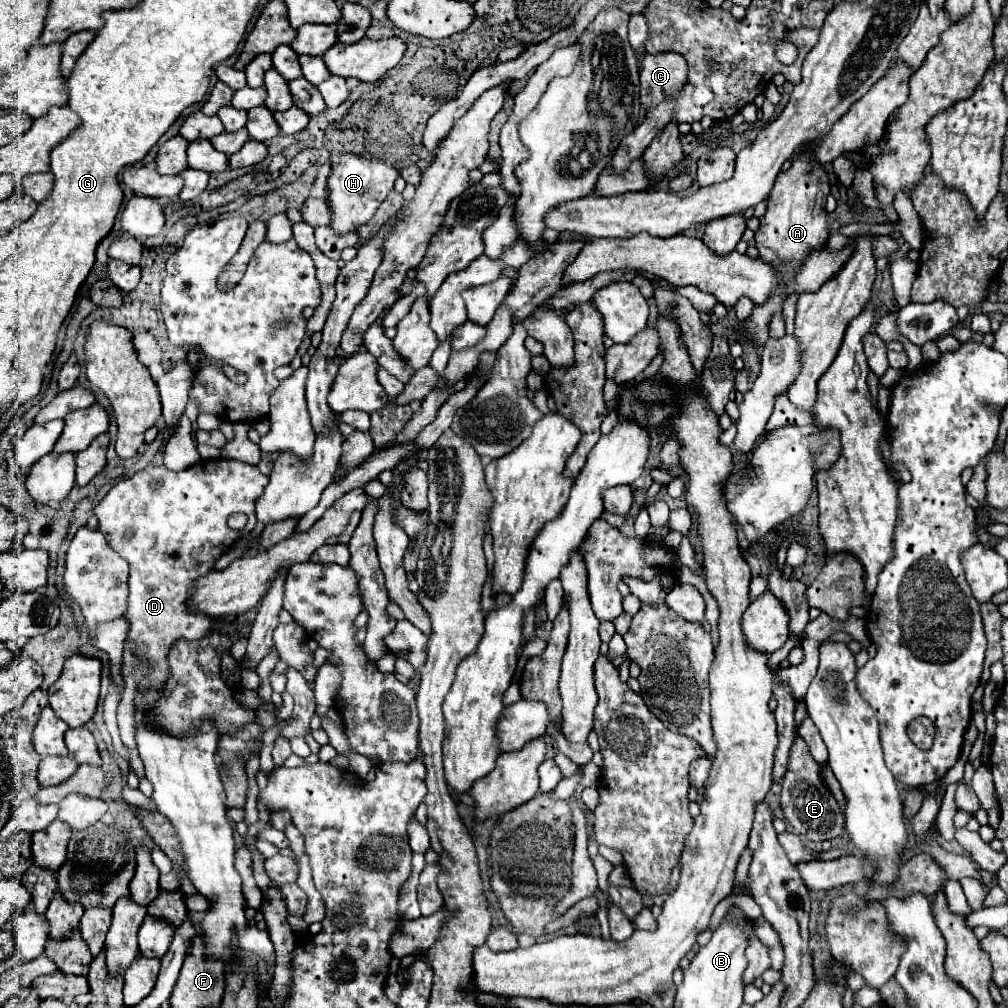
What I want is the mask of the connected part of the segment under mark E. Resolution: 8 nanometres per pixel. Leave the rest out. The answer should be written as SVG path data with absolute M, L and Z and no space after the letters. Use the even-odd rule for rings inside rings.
M796 737L796 741L790 749L788 771L784 775L784 785L782 785L782 811L786 815L786 821L794 827L794 833L812 843L836 839L844 831L844 815L840 813L838 801L828 791L820 771L822 769L812 759L808 745L802 741L802 737Z

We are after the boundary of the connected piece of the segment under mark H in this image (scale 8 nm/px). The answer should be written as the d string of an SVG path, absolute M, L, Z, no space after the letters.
M344 155L338 167L328 177L328 203L332 207L332 229L336 233L350 233L358 225L372 219L380 203L386 199L388 191L394 187L398 171L382 161L364 159L358 155Z

